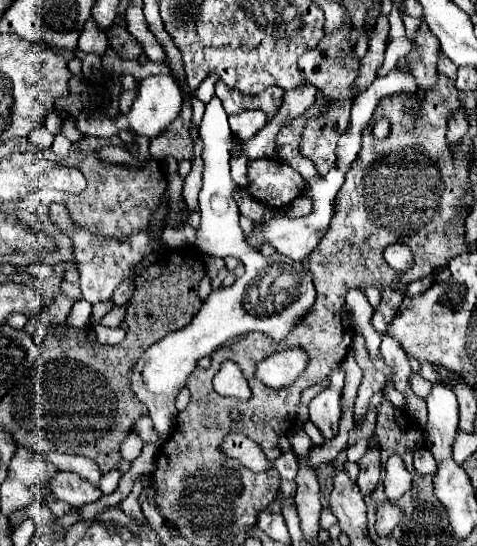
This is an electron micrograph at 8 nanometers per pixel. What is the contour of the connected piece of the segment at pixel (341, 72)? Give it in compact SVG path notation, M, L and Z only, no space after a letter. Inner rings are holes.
M344 25L330 35L324 35L324 39L318 43L318 49L306 51L298 59L300 73L306 77L308 83L318 87L328 97L328 103L330 103L330 107L324 109L320 117L306 123L302 139L300 139L300 147L298 147L304 157L314 161L314 165L318 167L318 171L322 175L326 175L336 161L336 153L334 153L336 143L338 143L338 137L346 131L346 125L348 125L348 119L350 119L350 105L352 105L352 99L354 99L352 83L358 75L360 61L352 55L352 45L348 41L350 31L352 31L352 27Z

